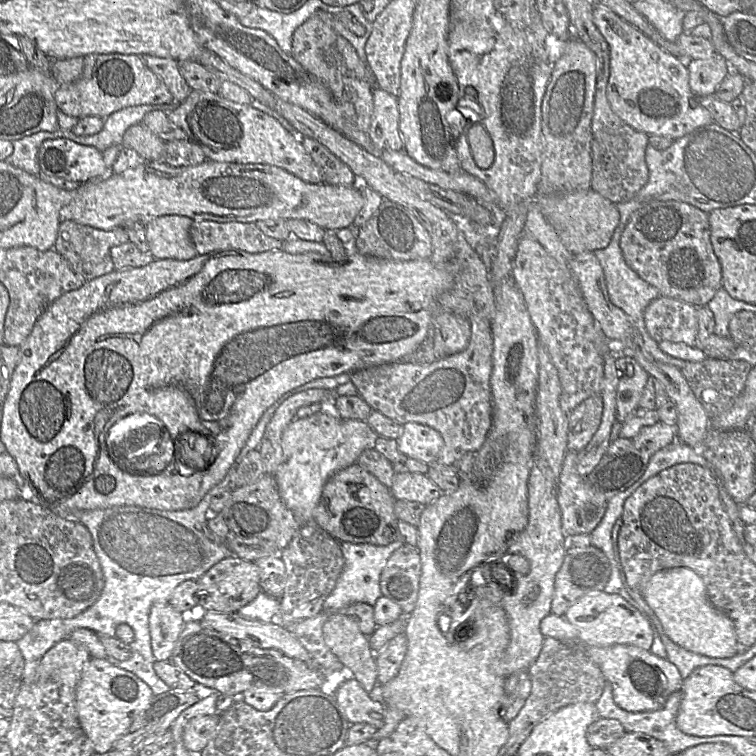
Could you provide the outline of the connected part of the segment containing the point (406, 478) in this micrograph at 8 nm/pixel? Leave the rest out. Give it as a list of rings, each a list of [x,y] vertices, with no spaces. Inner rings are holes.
[[[396,472],[391,486],[396,500],[415,501],[427,506],[443,493],[427,474]]]

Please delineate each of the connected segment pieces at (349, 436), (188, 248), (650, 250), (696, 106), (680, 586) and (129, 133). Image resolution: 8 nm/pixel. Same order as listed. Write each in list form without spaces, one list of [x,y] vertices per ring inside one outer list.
[[[336,407],[335,413],[321,410],[289,423],[281,436],[281,461],[274,477],[283,502],[302,526],[313,522],[313,511],[327,480],[335,472],[354,464],[365,449],[373,448],[377,437],[366,421],[342,418]]]
[[[163,215],[145,227],[149,252],[155,259],[190,260],[199,255],[190,237],[193,220],[182,215]]]
[[[668,200],[653,201],[634,212],[626,224],[620,238],[620,249],[626,264],[635,271],[638,276],[648,284],[655,287],[661,296],[673,298],[696,307],[706,307],[706,305],[715,296],[716,292],[722,288],[722,270],[718,258],[716,257],[710,239],[709,213],[704,212],[690,204]]]
[[[594,5],[593,22],[610,51],[610,74],[606,89],[612,111],[633,129],[650,135],[679,139],[714,122],[689,86],[689,72],[683,59],[665,52],[637,28],[609,8]]]
[[[685,567],[655,573],[643,589],[643,598],[659,620],[663,632],[678,646],[712,658],[731,658],[738,654],[732,620],[708,601],[702,578]]]
[[[141,122],[129,127],[122,139],[122,147],[135,150],[146,162],[162,161],[165,144]]]

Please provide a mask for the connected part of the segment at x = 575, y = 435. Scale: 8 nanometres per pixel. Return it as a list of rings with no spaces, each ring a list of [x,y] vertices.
[[[591,396],[583,400],[570,413],[568,419],[568,450],[580,452],[597,431],[603,414],[603,402],[600,396]]]

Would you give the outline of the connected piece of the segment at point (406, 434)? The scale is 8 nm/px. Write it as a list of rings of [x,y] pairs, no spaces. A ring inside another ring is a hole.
[[[416,422],[403,424],[403,432],[397,442],[406,457],[429,465],[437,460],[444,446],[444,440],[438,431]]]

